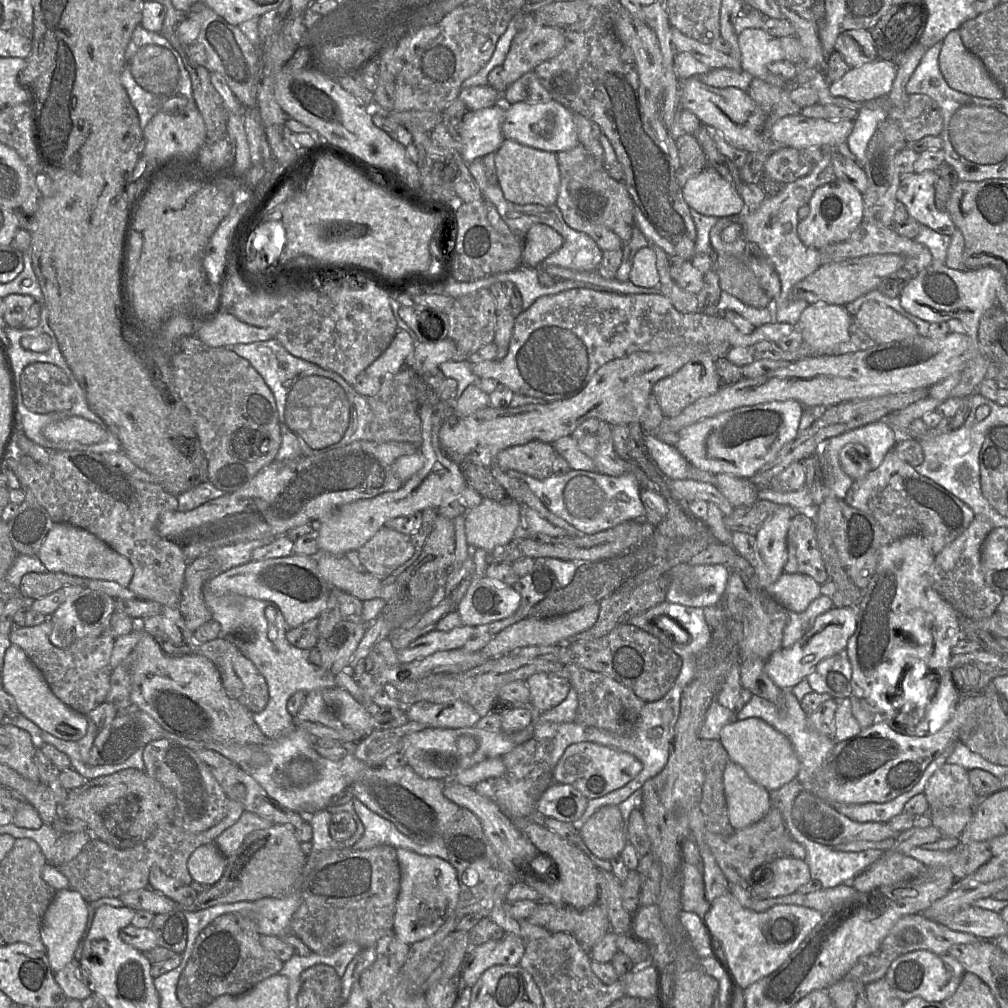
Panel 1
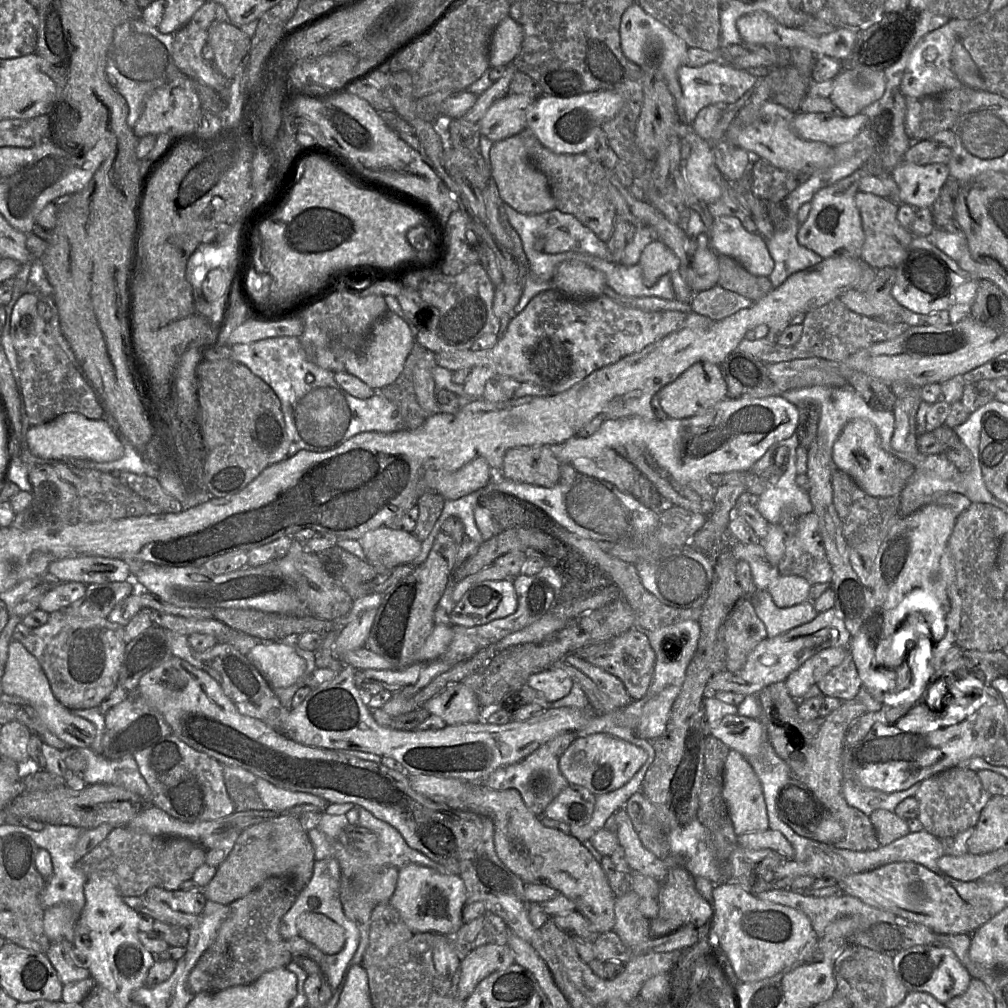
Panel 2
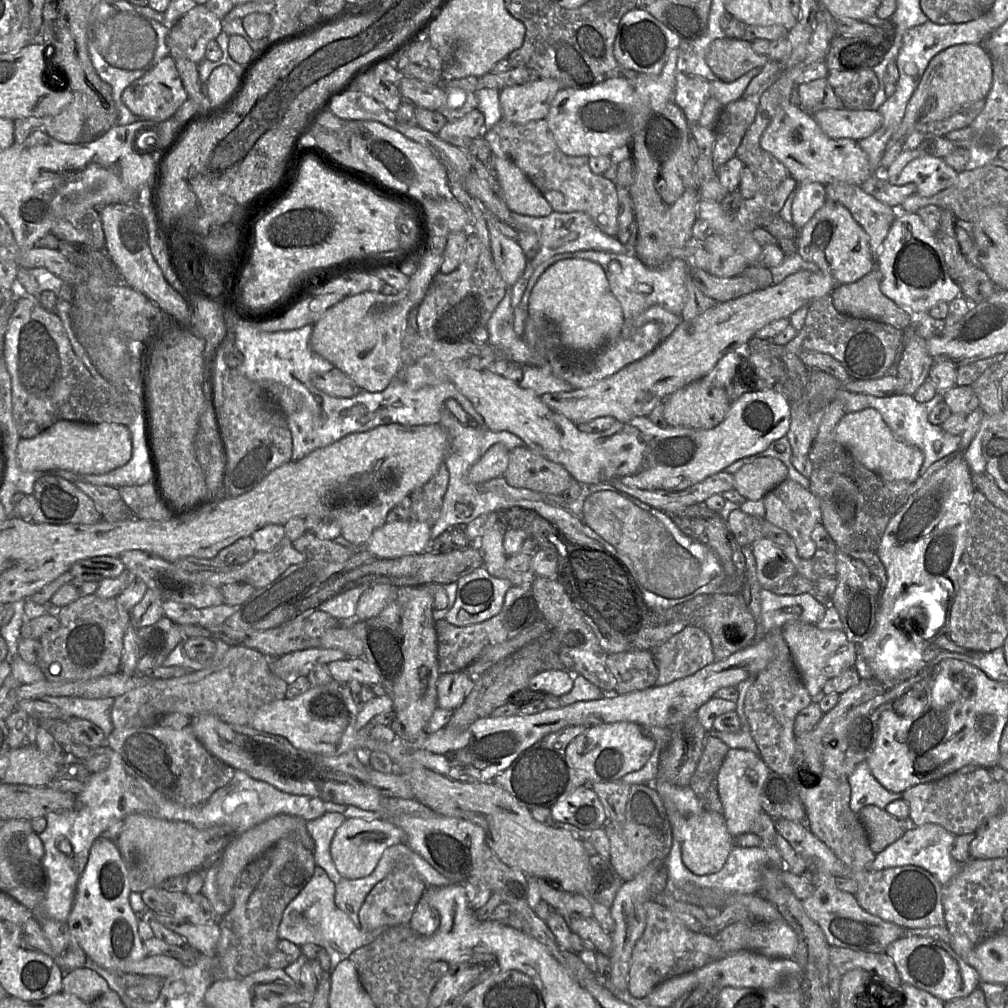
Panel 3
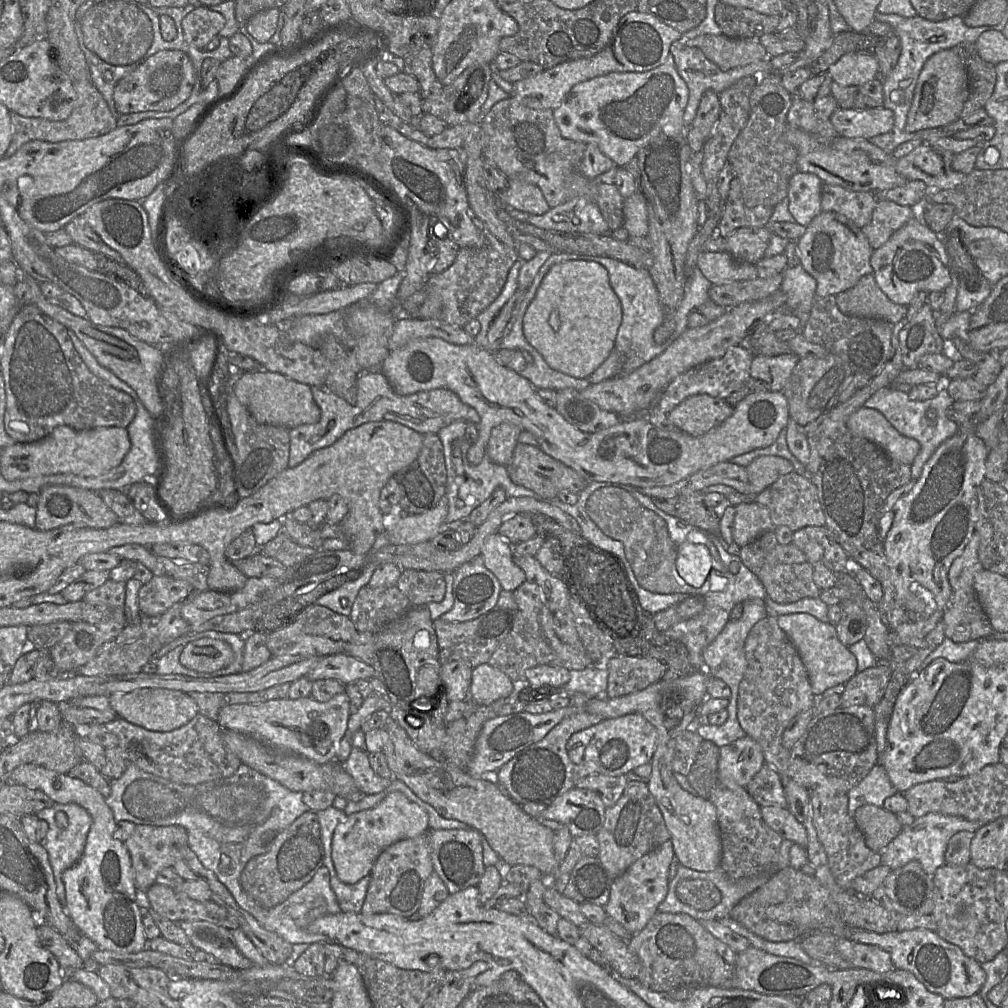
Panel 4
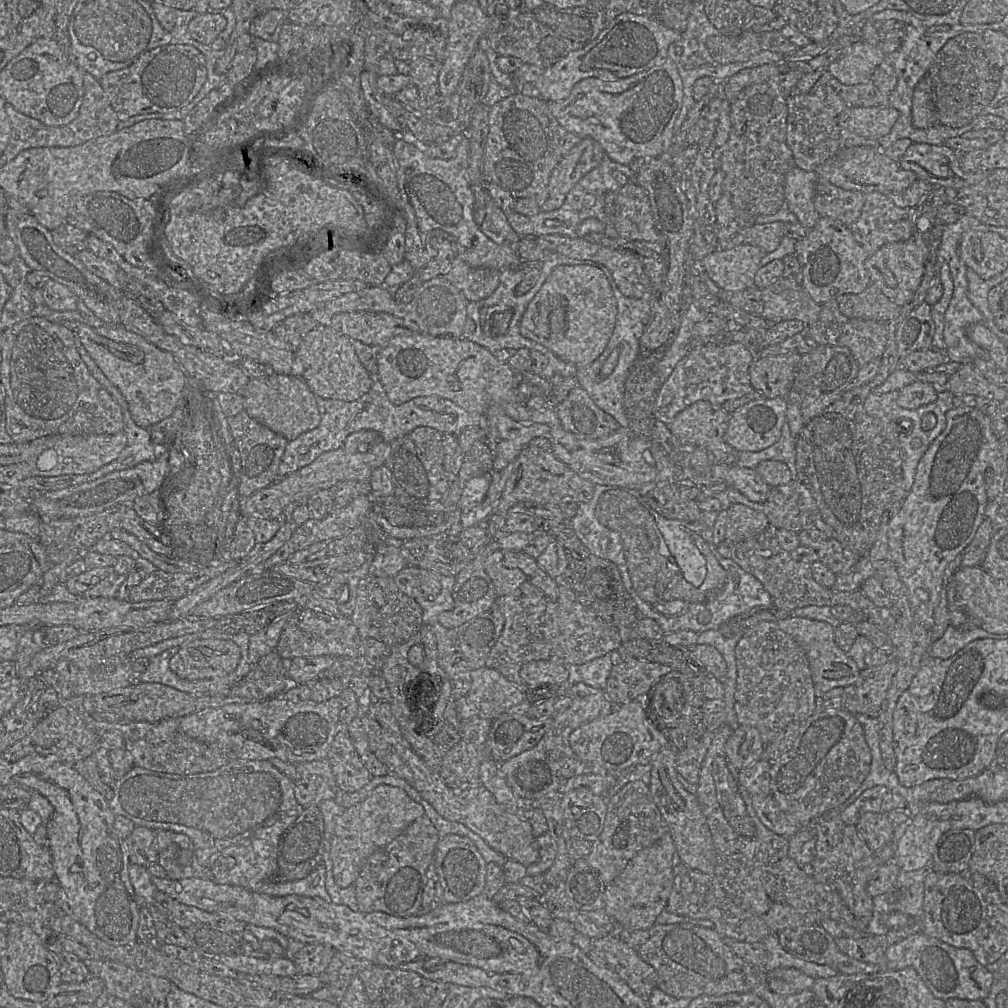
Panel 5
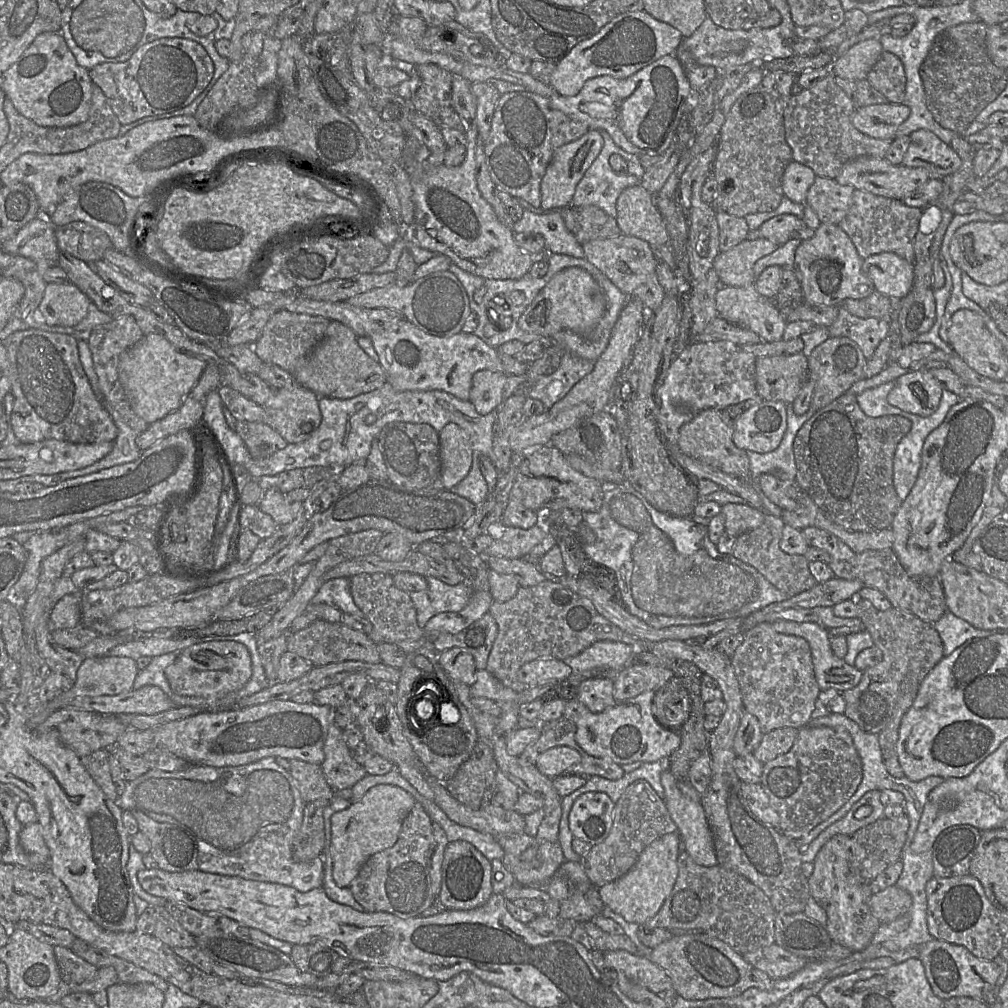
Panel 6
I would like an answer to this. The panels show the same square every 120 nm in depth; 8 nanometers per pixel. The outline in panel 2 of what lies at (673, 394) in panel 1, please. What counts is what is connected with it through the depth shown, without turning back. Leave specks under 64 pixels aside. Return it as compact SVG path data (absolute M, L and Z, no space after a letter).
M697 362L656 394L668 418L683 419L706 411L727 398L727 386L719 365Z

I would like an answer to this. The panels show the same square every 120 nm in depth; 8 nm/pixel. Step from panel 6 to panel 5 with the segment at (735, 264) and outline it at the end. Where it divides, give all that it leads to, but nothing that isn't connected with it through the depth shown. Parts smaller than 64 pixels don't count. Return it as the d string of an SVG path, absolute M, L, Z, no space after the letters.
M749 244L729 250L716 250L703 259L701 270L704 270L722 291L742 291L755 285L755 276L761 267L760 262L766 254L763 249Z

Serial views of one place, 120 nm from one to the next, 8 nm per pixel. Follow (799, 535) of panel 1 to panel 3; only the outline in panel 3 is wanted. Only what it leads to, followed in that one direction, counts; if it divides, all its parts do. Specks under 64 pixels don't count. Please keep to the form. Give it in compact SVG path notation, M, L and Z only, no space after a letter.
M822 523L817 524L811 532L815 543L815 553L810 559L800 557L794 540L783 546L783 551L796 569L796 573L815 583L819 578L833 577L837 574L836 553L838 547Z

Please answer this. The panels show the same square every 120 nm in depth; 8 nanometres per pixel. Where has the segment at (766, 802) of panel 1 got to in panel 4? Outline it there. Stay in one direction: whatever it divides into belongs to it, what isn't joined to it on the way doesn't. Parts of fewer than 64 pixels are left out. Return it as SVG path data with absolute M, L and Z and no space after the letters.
M746 735L720 748L718 782L745 788L764 763L760 744Z

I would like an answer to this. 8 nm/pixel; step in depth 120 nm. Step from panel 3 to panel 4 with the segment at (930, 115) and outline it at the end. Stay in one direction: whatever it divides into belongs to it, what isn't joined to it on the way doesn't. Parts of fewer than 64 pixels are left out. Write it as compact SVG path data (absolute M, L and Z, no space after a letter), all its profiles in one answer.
M955 47L937 52L927 60L918 78L907 116L906 131L917 132L953 123L960 118L968 96L967 71Z

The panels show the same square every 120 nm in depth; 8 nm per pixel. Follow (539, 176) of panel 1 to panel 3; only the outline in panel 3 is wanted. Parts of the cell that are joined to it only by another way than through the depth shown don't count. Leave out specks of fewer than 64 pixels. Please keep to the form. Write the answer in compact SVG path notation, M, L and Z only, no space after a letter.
M495 156L494 170L510 211L535 217L552 213L547 199L512 160Z

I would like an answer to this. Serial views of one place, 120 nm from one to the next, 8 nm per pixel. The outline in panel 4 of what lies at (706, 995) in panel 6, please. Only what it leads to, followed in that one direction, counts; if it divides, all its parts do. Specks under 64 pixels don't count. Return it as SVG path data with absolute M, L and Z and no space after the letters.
M660 913L628 941L642 968L638 980L655 992L677 988L723 987L735 974L738 954L714 937L703 925L686 914Z

